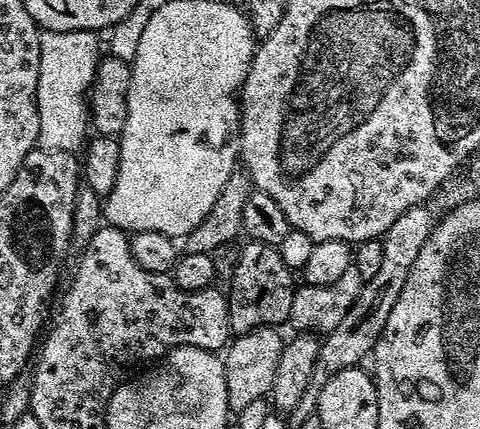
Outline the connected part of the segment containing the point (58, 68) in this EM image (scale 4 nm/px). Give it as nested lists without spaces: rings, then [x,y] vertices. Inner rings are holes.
[[[47,30],[42,33],[39,44],[39,84],[37,85],[37,111],[39,112],[37,146],[40,149],[77,152],[84,147],[87,141],[85,126],[87,130],[91,122],[87,113],[89,83],[93,81],[99,61],[97,38],[96,33],[87,30]]]

